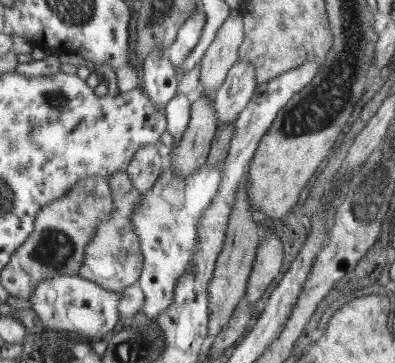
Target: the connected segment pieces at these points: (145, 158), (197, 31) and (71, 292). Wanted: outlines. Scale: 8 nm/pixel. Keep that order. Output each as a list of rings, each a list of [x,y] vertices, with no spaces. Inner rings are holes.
[[[158,145],[145,146],[133,155],[133,162],[129,163],[127,172],[133,185],[142,193],[147,193],[161,178],[166,160],[157,153]]]
[[[200,5],[199,9],[195,9],[195,13],[181,25],[175,42],[168,50],[168,56],[177,70],[180,70],[187,54],[199,44],[199,38],[204,34],[205,24],[207,24],[206,20],[207,15]]]
[[[80,274],[61,275],[43,279],[37,290],[33,291],[30,302],[32,307],[47,330],[55,332],[58,336],[73,334],[84,342],[93,342],[107,336],[109,332],[119,329],[119,292],[111,292],[103,288],[96,281],[89,280]]]

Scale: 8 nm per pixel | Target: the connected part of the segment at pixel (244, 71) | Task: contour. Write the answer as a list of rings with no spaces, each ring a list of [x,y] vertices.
[[[240,59],[231,68],[226,82],[213,99],[219,126],[237,120],[250,104],[258,88],[256,70],[255,64]]]

